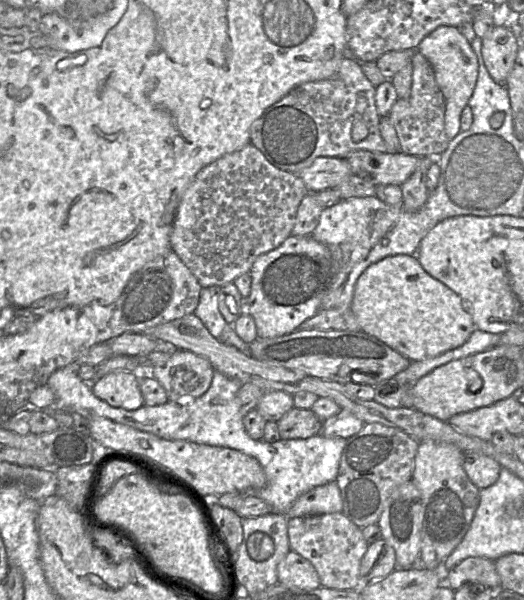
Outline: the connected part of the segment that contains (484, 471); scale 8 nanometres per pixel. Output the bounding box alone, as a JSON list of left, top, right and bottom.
[463,452,502,490]

